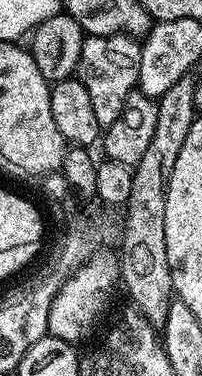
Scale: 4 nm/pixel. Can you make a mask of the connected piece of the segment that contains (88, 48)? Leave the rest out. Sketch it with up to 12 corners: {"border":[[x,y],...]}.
{"border":[[85,36],[78,66],[107,127],[140,80],[139,40]]}

